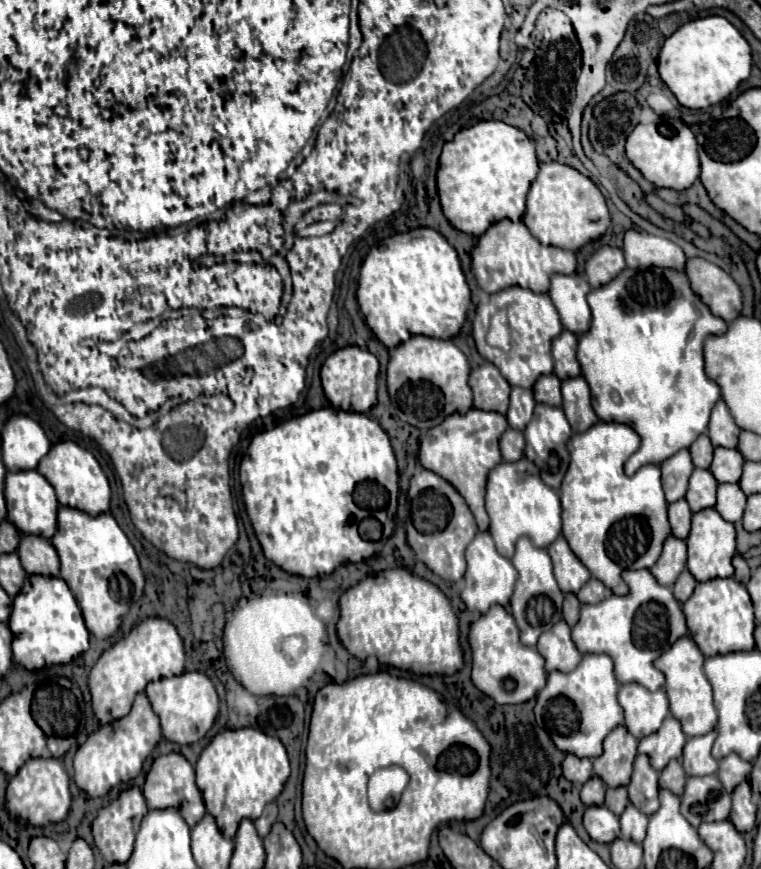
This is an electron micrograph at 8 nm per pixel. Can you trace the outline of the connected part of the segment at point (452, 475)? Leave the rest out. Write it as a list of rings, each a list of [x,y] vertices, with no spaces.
[[[470,408],[466,414],[452,414],[452,416],[448,416],[448,420],[444,420],[444,424],[430,428],[420,442],[422,466],[436,472],[444,480],[448,480],[462,494],[462,498],[470,506],[470,510],[476,518],[476,524],[482,532],[486,532],[490,526],[488,512],[484,508],[486,480],[488,480],[488,472],[496,464],[502,462],[498,442],[506,428],[508,428],[508,422],[502,414]]]

